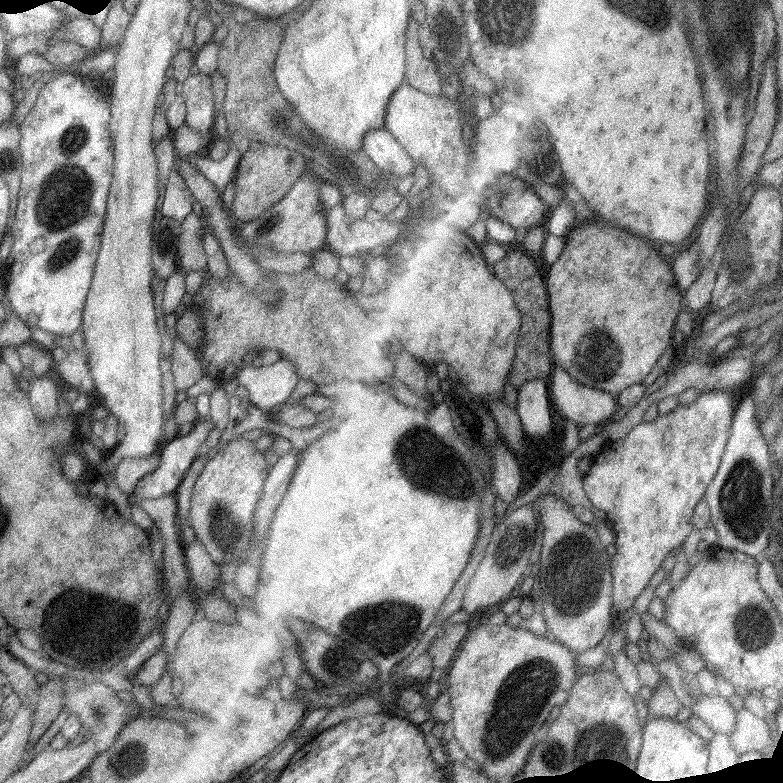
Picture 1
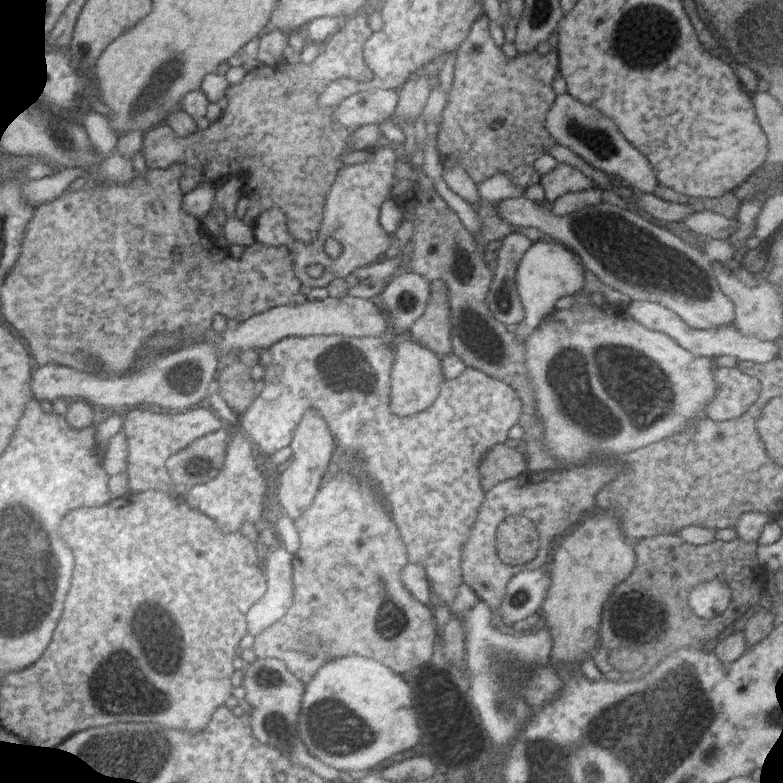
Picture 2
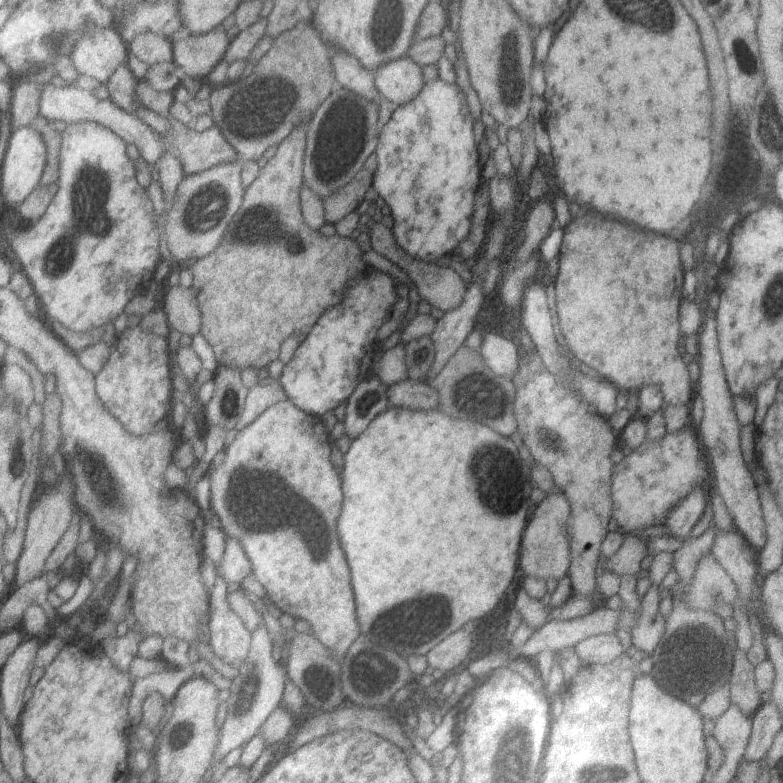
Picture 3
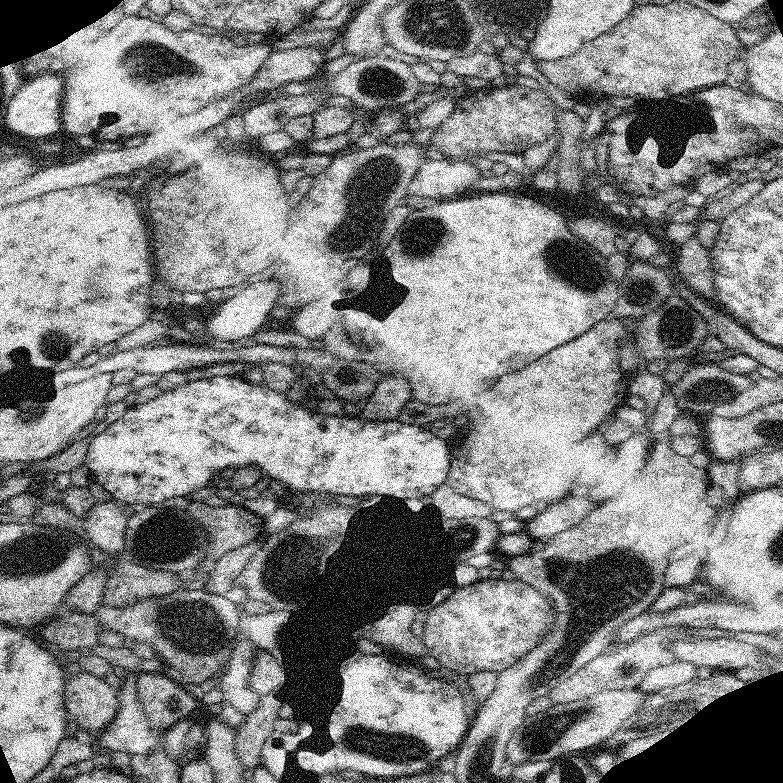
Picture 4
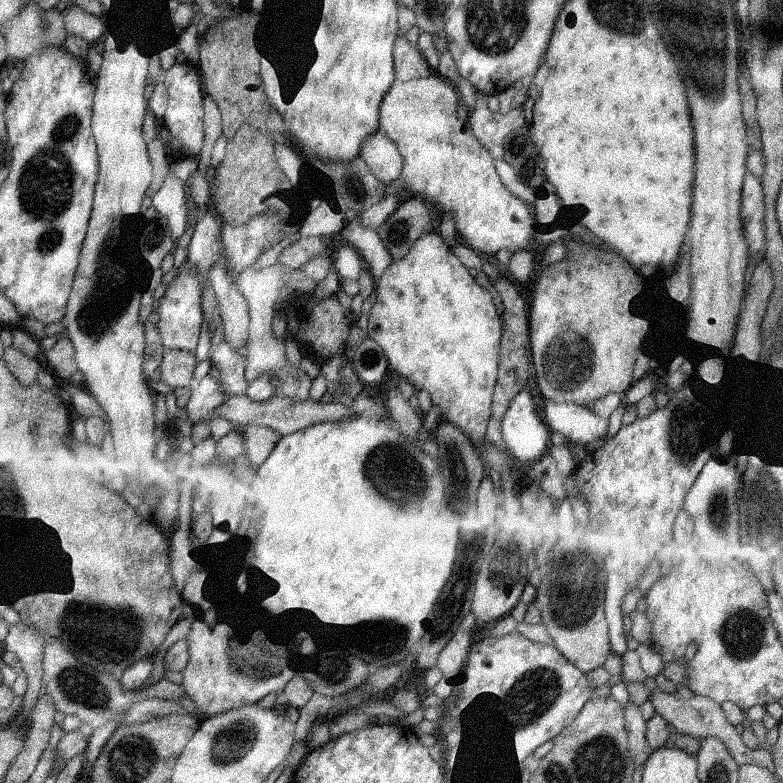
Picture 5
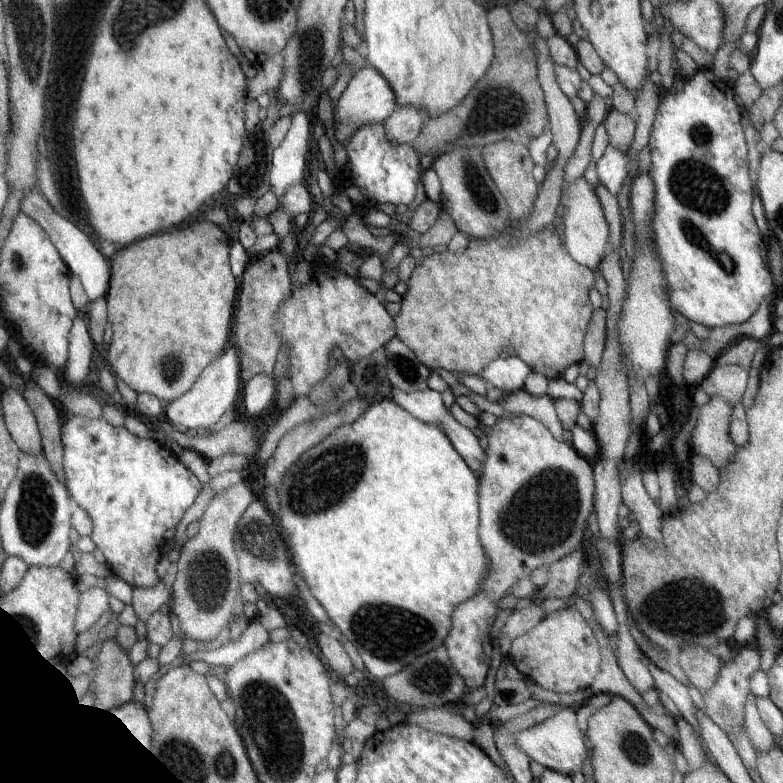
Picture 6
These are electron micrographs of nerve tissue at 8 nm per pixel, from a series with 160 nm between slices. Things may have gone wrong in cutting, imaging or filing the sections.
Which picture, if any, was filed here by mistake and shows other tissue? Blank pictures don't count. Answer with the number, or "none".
2

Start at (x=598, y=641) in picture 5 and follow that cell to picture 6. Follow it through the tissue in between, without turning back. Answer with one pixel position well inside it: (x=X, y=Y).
(x=205, y=596)

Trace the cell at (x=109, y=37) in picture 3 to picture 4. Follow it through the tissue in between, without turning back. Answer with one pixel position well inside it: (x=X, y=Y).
(x=197, y=775)

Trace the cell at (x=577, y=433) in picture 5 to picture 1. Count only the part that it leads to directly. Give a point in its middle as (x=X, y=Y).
(x=584, y=407)

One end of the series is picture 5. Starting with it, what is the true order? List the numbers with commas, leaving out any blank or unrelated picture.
5, 1, 6, 3, 4

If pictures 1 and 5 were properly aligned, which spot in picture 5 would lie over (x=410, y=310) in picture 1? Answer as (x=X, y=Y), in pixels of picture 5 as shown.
(x=399, y=320)

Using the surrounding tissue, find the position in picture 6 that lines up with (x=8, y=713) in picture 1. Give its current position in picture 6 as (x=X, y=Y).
(x=769, y=704)

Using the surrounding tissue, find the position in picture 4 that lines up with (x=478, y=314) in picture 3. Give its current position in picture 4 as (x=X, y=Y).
(x=292, y=348)

